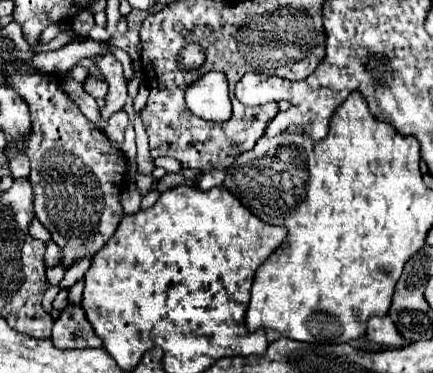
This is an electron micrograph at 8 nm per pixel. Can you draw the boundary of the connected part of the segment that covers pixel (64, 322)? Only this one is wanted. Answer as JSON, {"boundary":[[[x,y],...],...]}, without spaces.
{"boundary":[[[71,304],[69,308],[65,308],[59,314],[59,318],[53,322],[51,342],[61,350],[103,346],[101,338],[97,338],[97,334],[93,332],[93,326],[87,320],[83,306],[79,304]]]}

